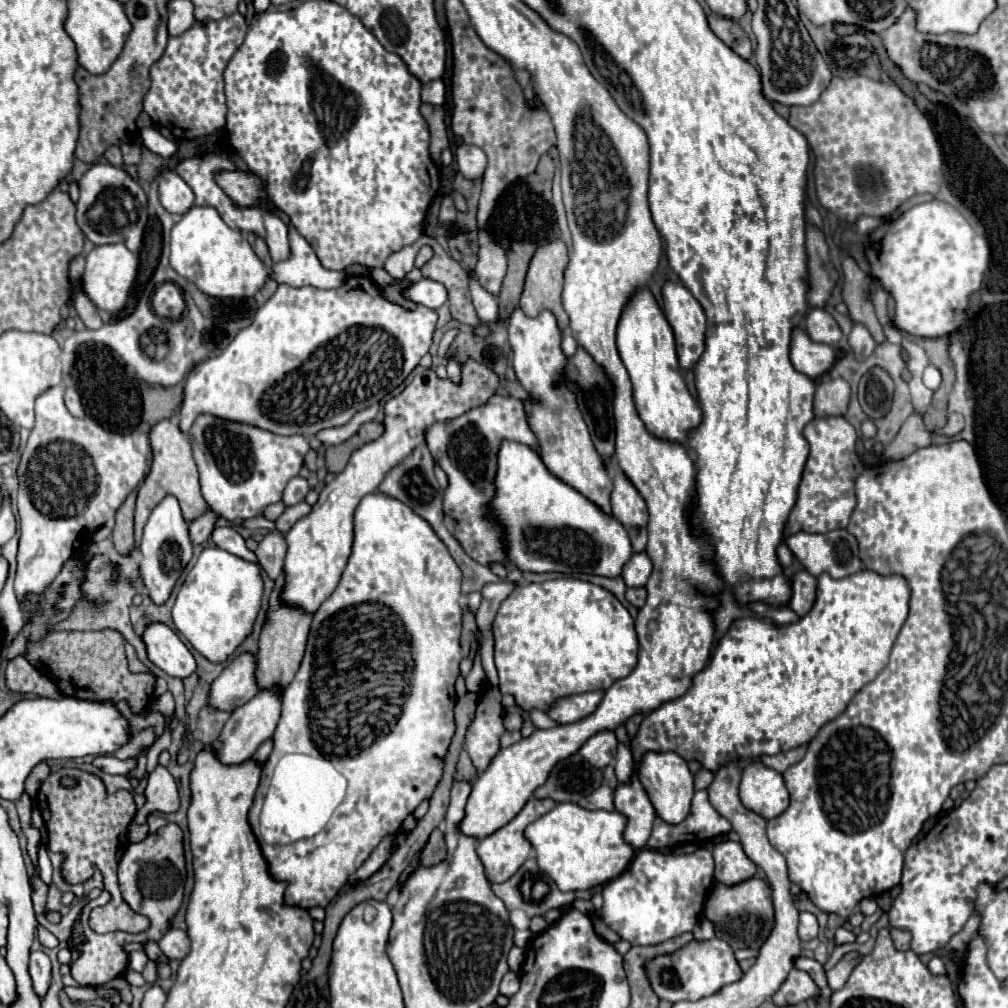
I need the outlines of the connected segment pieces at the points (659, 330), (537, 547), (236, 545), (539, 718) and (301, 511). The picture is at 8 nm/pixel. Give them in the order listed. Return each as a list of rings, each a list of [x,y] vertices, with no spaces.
[[[648,289],[636,291],[636,295],[624,307],[618,323],[616,343],[632,381],[638,415],[648,431],[652,431],[652,435],[660,435],[660,439],[672,439],[672,443],[684,445],[688,441],[688,431],[700,423],[700,405],[690,395],[680,373],[672,327]]]
[[[502,443],[492,515],[506,525],[508,559],[522,571],[586,573],[614,579],[620,577],[624,563],[632,557],[630,537],[622,523],[602,513],[576,489],[556,479],[546,469],[540,455],[522,443]]]
[[[214,527],[212,541],[216,547],[226,549],[226,551],[230,551],[230,553],[246,559],[246,561],[256,561],[256,555],[246,549],[244,539],[238,535],[238,531],[234,527]]]
[[[536,709],[530,712],[530,719],[534,726],[539,729],[547,729],[558,725],[545,712]]]
[[[306,501],[296,503],[294,507],[288,507],[288,509],[276,519],[276,529],[282,531],[282,533],[288,533],[298,519],[302,519],[304,515],[308,515],[308,511],[312,511],[312,507],[310,507]]]

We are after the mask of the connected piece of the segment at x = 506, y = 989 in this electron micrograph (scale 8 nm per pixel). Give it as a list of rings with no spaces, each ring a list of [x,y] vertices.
[[[509,971],[506,974],[500,984],[499,993],[508,997],[514,995],[520,987],[519,974]]]

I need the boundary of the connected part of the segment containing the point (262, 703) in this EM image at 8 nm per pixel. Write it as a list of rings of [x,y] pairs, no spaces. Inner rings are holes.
[[[280,687],[280,691],[258,691],[254,699],[250,699],[246,705],[232,711],[218,741],[214,743],[214,749],[218,751],[218,757],[222,763],[230,765],[230,763],[242,763],[242,761],[250,759],[256,753],[256,749],[260,747],[260,743],[274,735],[274,729],[280,719],[282,693],[284,693],[282,687]]]

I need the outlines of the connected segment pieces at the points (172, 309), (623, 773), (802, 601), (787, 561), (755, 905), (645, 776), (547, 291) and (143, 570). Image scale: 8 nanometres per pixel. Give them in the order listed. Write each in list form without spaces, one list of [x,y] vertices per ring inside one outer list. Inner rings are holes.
[[[162,283],[152,297],[152,307],[154,307],[156,315],[160,315],[160,317],[179,319],[186,309],[184,295],[182,295],[180,287],[176,283]]]
[[[618,743],[618,753],[616,753],[616,777],[618,777],[618,783],[628,783],[630,775],[632,775],[632,753],[630,749],[624,745],[624,743]]]
[[[800,571],[790,579],[792,597],[788,601],[788,607],[796,611],[800,617],[806,615],[816,599],[816,577],[808,571]]]
[[[782,541],[780,545],[778,545],[778,549],[776,549],[776,555],[778,555],[778,563],[780,563],[780,567],[790,567],[792,565],[792,551],[788,549],[788,545],[786,545],[786,541]]]
[[[758,877],[746,879],[736,885],[716,883],[705,901],[704,917],[714,923],[716,937],[724,939],[732,949],[742,949],[742,947],[760,949],[774,927],[770,893],[772,893],[770,885]]]
[[[646,753],[640,767],[638,777],[650,797],[650,803],[656,809],[656,815],[664,819],[668,825],[682,823],[690,813],[690,803],[694,795],[694,777],[688,769],[688,763],[676,753]]]
[[[560,239],[554,241],[554,243],[538,247],[532,261],[530,261],[530,269],[528,269],[528,275],[526,275],[526,287],[524,287],[524,293],[520,297],[520,307],[528,317],[536,317],[536,315],[540,315],[540,311],[552,311],[556,315],[560,331],[564,331],[568,327],[568,315],[562,307],[564,267],[568,267],[568,259],[570,257],[568,257],[566,245]]]
[[[166,497],[150,515],[144,535],[142,535],[142,545],[140,545],[142,561],[140,561],[140,579],[144,581],[150,599],[156,605],[164,605],[182,575],[184,567],[192,559],[192,543],[188,537],[188,525],[182,519],[180,505],[174,497]]]

